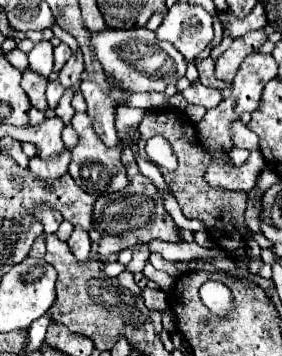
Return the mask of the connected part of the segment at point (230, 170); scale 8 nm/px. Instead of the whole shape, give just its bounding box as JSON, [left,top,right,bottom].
[205,154,265,192]

